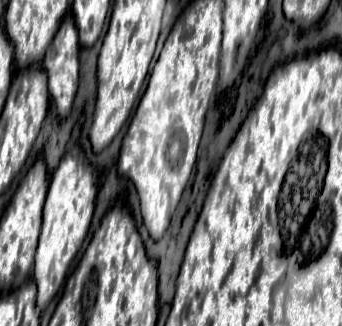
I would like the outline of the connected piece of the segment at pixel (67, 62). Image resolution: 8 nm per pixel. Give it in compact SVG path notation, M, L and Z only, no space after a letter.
M72 16L60 24L54 40L44 56L44 70L48 74L48 90L60 118L66 118L78 88L78 30Z

